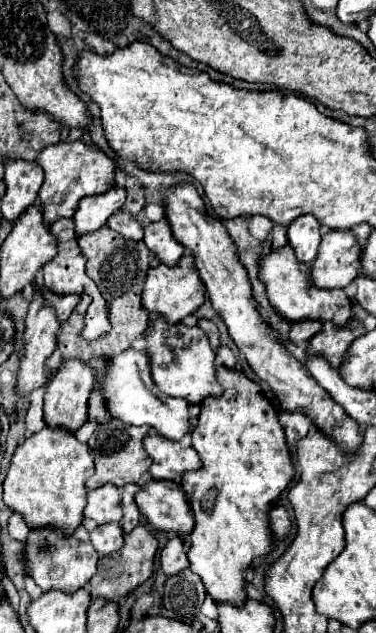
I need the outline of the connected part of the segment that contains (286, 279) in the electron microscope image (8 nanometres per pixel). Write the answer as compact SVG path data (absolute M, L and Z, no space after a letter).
M285 244L279 250L263 254L259 264L259 280L265 284L269 304L287 320L329 320L337 326L345 324L351 318L351 300L343 290L321 290L313 284L307 264L299 262L293 248Z

